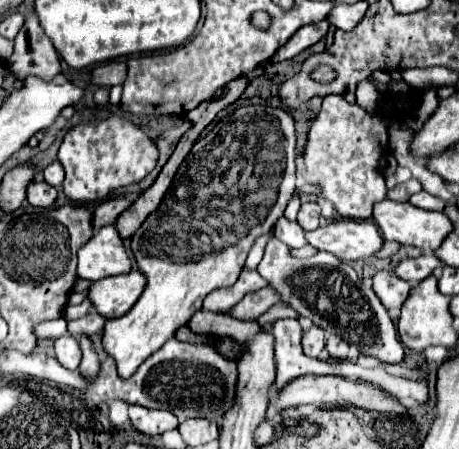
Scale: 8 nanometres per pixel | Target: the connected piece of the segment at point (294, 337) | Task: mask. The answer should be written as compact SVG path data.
M277 319L271 333L275 335L275 361L277 361L277 379L275 393L279 393L293 379L303 375L349 375L347 361L341 361L337 367L327 361L311 359L301 349L301 325L297 319Z

